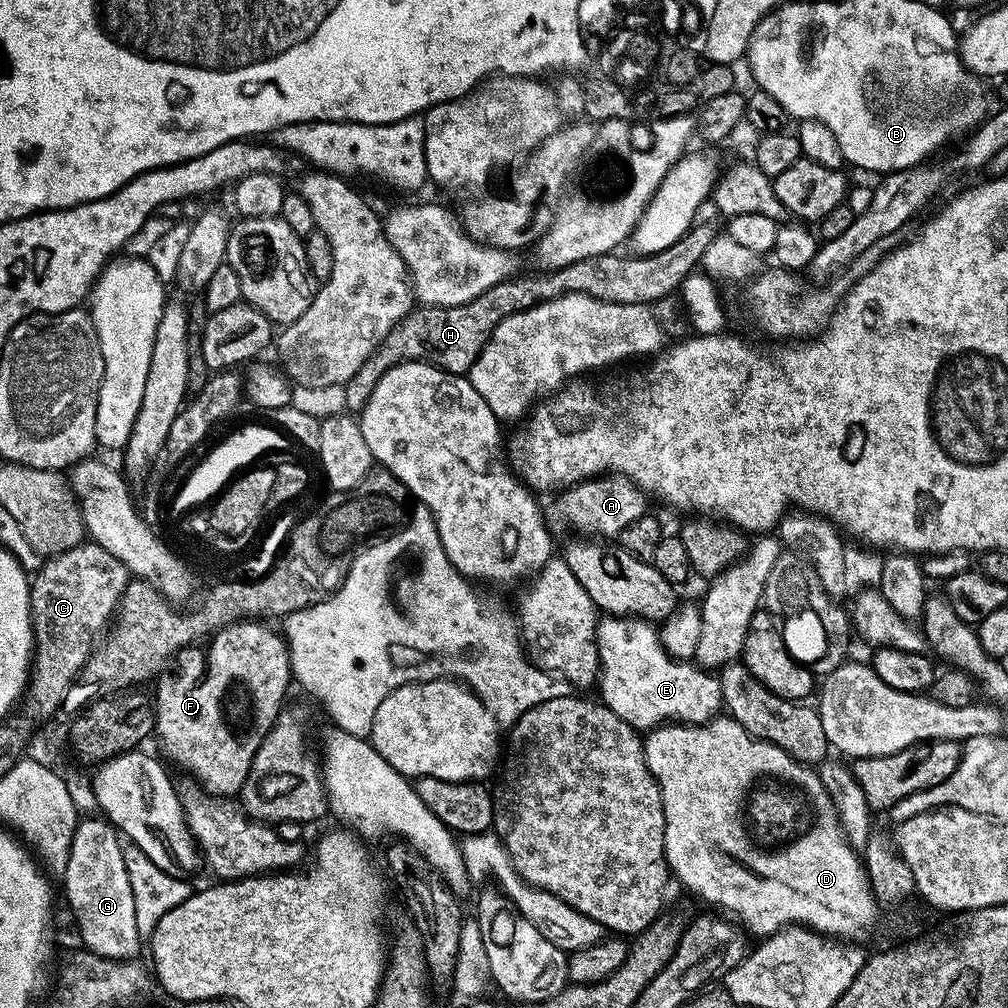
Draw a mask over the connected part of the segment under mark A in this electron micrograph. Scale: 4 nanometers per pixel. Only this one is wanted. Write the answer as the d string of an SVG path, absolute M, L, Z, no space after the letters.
M606 474L583 484L575 484L564 494L560 504L561 518L580 532L593 532L596 538L619 537L620 532L630 526L630 522L642 518L649 511L650 500L645 492L633 480L619 474Z

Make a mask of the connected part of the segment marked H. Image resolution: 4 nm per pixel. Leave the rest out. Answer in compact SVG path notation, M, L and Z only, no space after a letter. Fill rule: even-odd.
M693 223L685 236L665 252L653 256L633 255L633 260L623 260L620 254L591 256L582 262L571 264L559 272L545 275L545 280L518 280L505 282L483 292L476 300L453 308L413 307L406 318L402 318L386 334L386 338L376 347L374 354L358 366L358 374L343 385L344 404L349 413L358 414L366 406L374 386L394 366L405 364L407 360L423 360L443 368L449 374L466 374L476 364L480 351L488 345L492 332L512 312L521 312L533 304L553 296L563 296L566 292L581 292L606 302L615 304L655 305L655 300L664 300L668 295L679 293L680 285L691 272L701 267L706 249L718 234L712 224Z

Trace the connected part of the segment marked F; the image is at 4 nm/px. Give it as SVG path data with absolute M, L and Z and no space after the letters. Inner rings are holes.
M256 618L244 619L229 622L219 629L207 641L209 644L204 656L193 650L185 651L179 657L180 669L176 677L157 690L156 698L154 694L154 736L160 739L163 759L173 760L178 767L185 768L207 795L221 798L235 797L246 782L250 762L254 762L254 754L258 754L262 738L266 738L285 707L288 680L290 684L293 679L292 664L288 661L288 641L268 625L271 623Z

